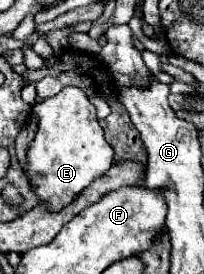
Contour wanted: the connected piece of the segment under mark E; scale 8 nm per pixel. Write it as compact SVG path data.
M72 85L64 87L58 95L42 99L40 103L36 103L32 107L32 111L38 119L38 133L28 147L28 165L26 165L28 179L30 179L30 185L36 187L34 191L40 197L40 201L48 203L50 209L62 209L82 189L86 189L94 179L98 179L100 175L104 175L112 167L114 151L104 139L104 131L102 131L100 121L96 117L96 107L90 103L88 95L78 87L72 87Z

